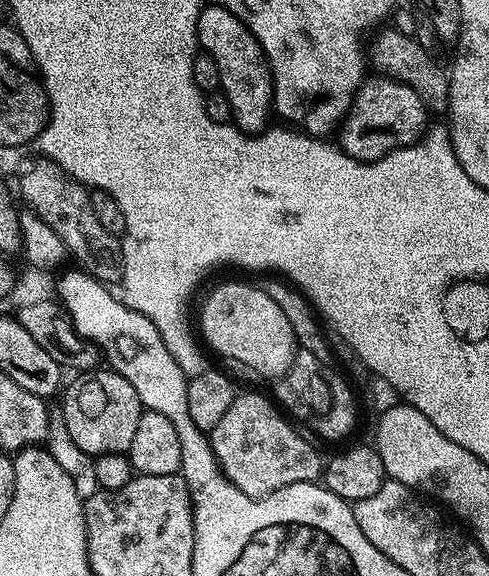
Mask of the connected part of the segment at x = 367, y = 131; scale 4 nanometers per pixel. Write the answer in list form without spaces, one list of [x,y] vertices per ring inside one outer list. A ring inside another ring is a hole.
[[[374,76],[374,79],[363,81],[362,85],[355,90],[350,101],[350,107],[346,111],[341,123],[337,145],[348,156],[352,156],[358,162],[375,162],[384,155],[392,153],[400,146],[411,146],[417,142],[427,129],[426,114],[428,108],[422,102],[422,98],[412,89],[408,88],[403,82],[394,82],[391,78]]]

